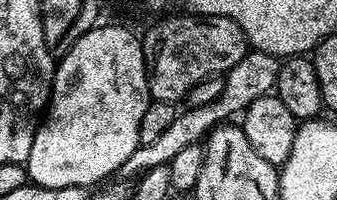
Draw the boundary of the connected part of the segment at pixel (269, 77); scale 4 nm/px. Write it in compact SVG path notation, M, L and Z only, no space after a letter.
M256 49L248 50L236 67L231 68L225 75L223 91L211 105L199 108L189 107L185 112L183 110L178 112L168 130L156 142L135 149L133 155L124 163L127 169L131 169L131 179L137 177L135 169L143 174L155 166L170 164L173 156L177 155L182 148L202 142L210 131L230 120L231 115L242 114L257 99L268 96L275 88L280 64L280 60L271 53Z

